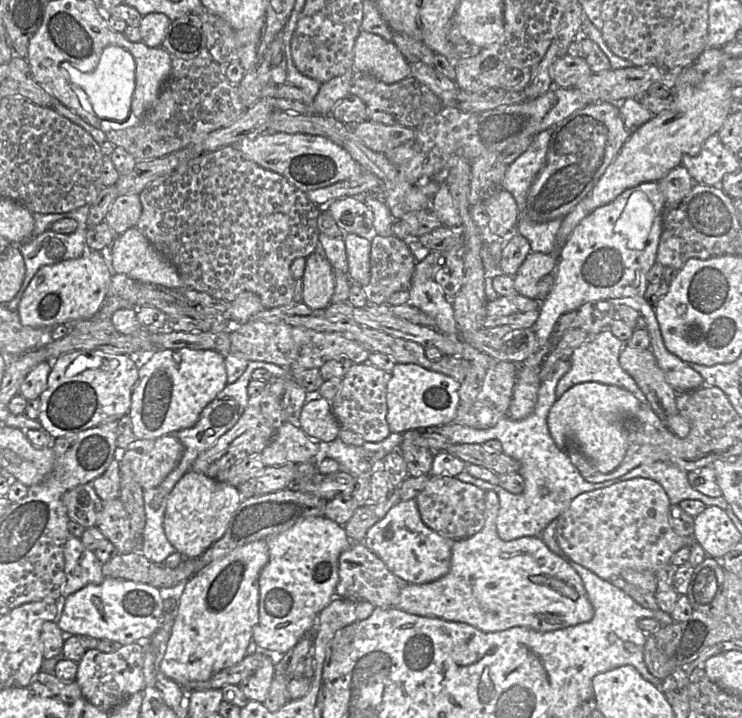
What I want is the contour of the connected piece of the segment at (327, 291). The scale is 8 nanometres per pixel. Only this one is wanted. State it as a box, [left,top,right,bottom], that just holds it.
[303,250,335,309]

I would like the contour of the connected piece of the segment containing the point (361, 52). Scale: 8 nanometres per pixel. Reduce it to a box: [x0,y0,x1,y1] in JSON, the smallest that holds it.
[354,30,411,84]

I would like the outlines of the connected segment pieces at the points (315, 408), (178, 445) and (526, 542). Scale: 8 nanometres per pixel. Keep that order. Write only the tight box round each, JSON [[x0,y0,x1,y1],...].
[[299,397,340,444],[118,434,184,490],[397,491,594,632]]

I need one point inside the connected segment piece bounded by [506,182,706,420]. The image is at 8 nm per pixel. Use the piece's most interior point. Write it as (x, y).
(608, 255)

